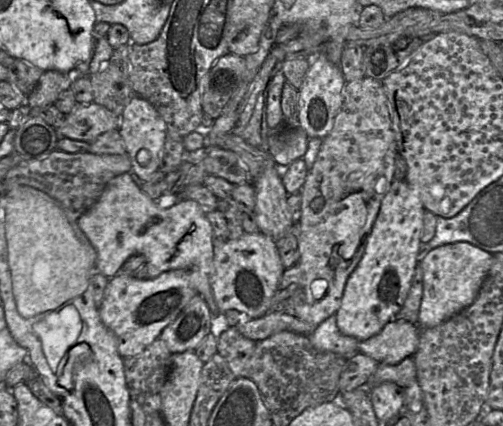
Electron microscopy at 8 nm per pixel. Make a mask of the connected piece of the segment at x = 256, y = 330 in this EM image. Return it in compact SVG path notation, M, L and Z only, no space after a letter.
M269 311L262 317L239 323L235 327L242 335L254 341L264 340L283 330L310 335L315 328L285 311Z

